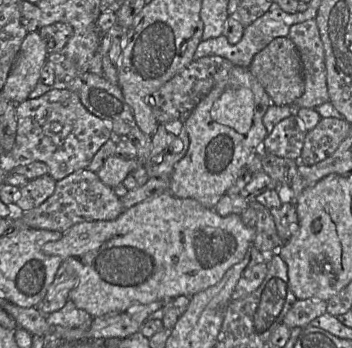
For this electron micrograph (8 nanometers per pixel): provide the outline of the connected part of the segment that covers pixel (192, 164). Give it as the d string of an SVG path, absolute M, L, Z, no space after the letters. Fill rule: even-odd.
M234 65L227 78L218 81L210 93L200 101L185 118L185 129L189 137L188 149L170 175L170 192L179 198L193 198L204 207L214 209L220 198L244 171L251 156L262 147L268 133L263 117L271 105L271 99L248 68ZM226 88L248 88L253 93L253 123L249 131L240 134L234 129L215 122L210 115L213 103Z

